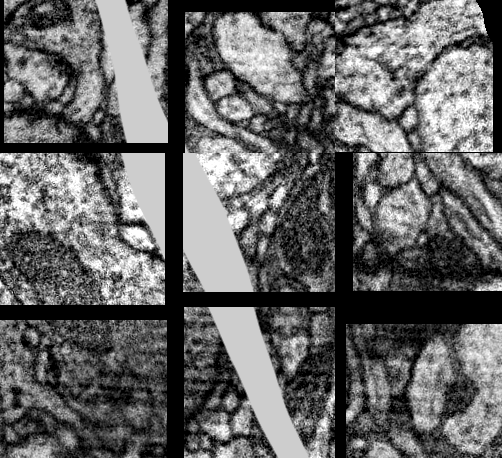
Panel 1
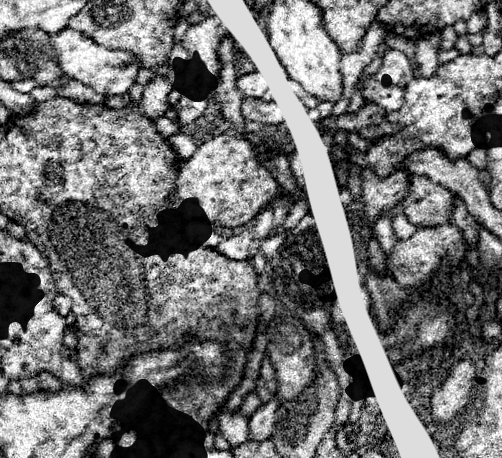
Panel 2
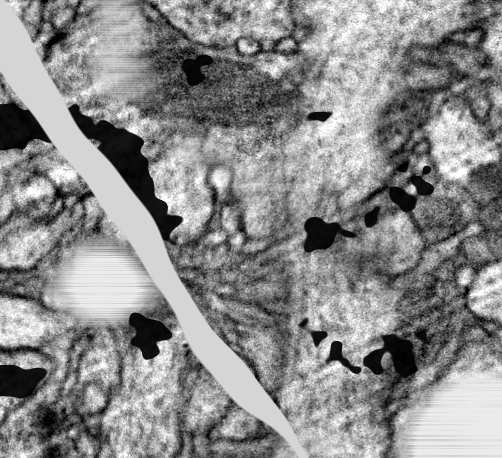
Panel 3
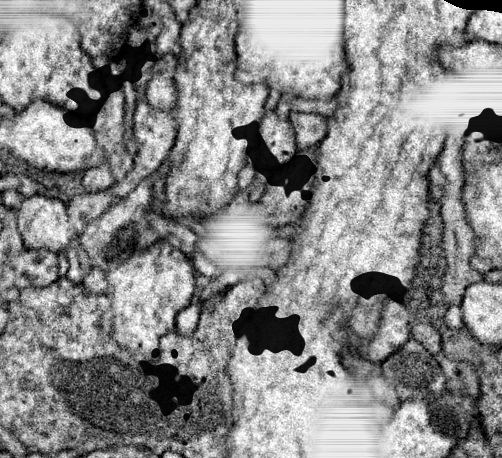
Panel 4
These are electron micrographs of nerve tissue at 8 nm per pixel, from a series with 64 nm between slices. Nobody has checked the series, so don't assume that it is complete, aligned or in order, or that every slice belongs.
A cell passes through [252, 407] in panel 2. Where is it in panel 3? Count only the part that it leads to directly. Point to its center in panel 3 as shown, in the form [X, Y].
[399, 179]

